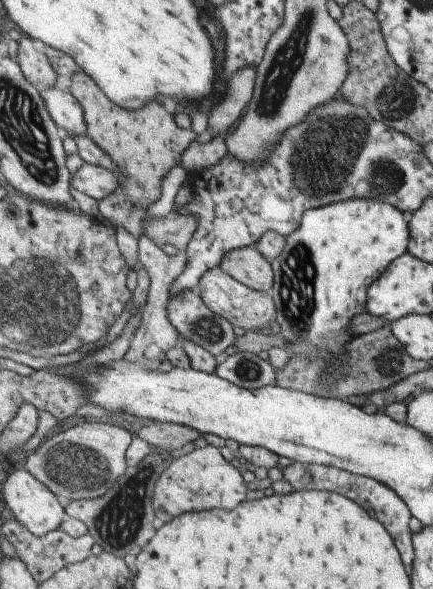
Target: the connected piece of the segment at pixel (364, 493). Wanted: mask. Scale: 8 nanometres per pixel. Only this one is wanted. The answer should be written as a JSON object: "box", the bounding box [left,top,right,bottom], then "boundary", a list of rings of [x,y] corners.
{"box":[283,462,415,573],"boundary":[[[292,462],[283,471],[284,479],[294,486],[294,490],[328,490],[345,495],[358,505],[366,507],[370,513],[387,526],[388,531],[395,538],[396,545],[399,546],[404,563],[411,573],[415,560],[414,533],[410,531],[410,517],[413,515],[406,500],[402,499],[394,489],[373,477],[356,475],[336,466]]]}

